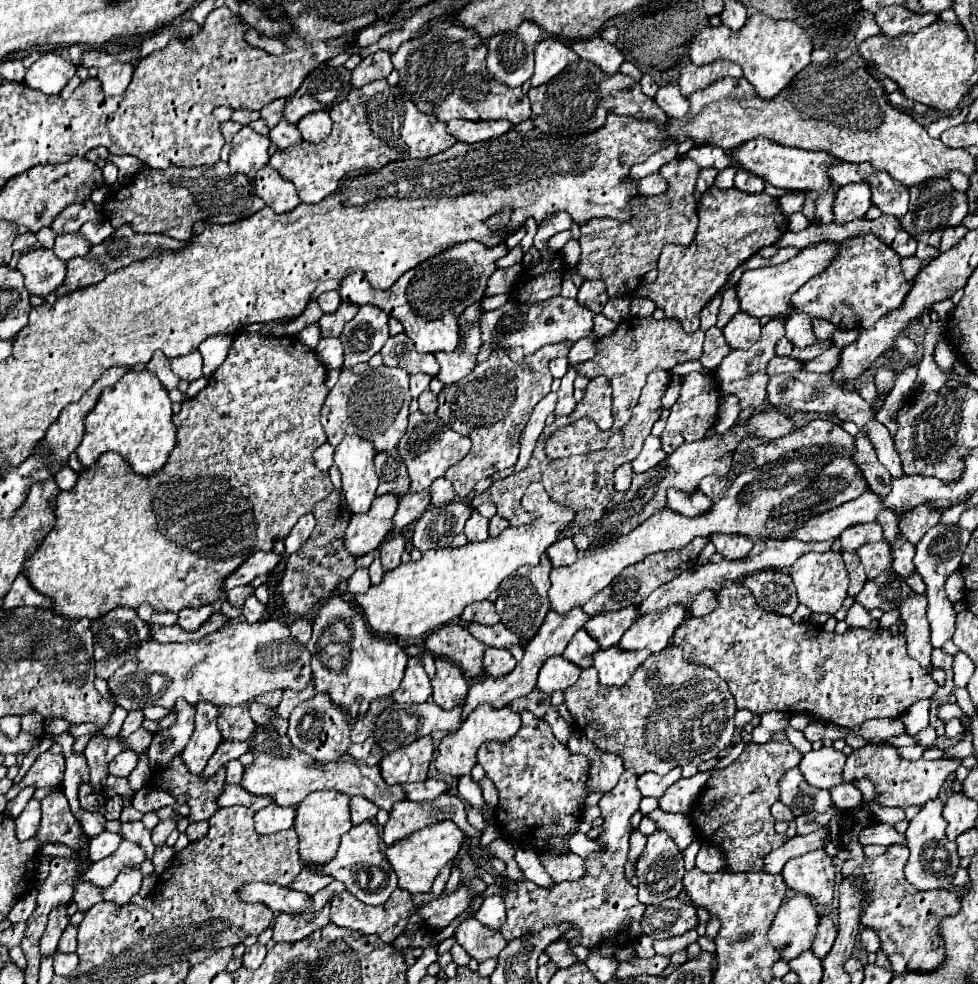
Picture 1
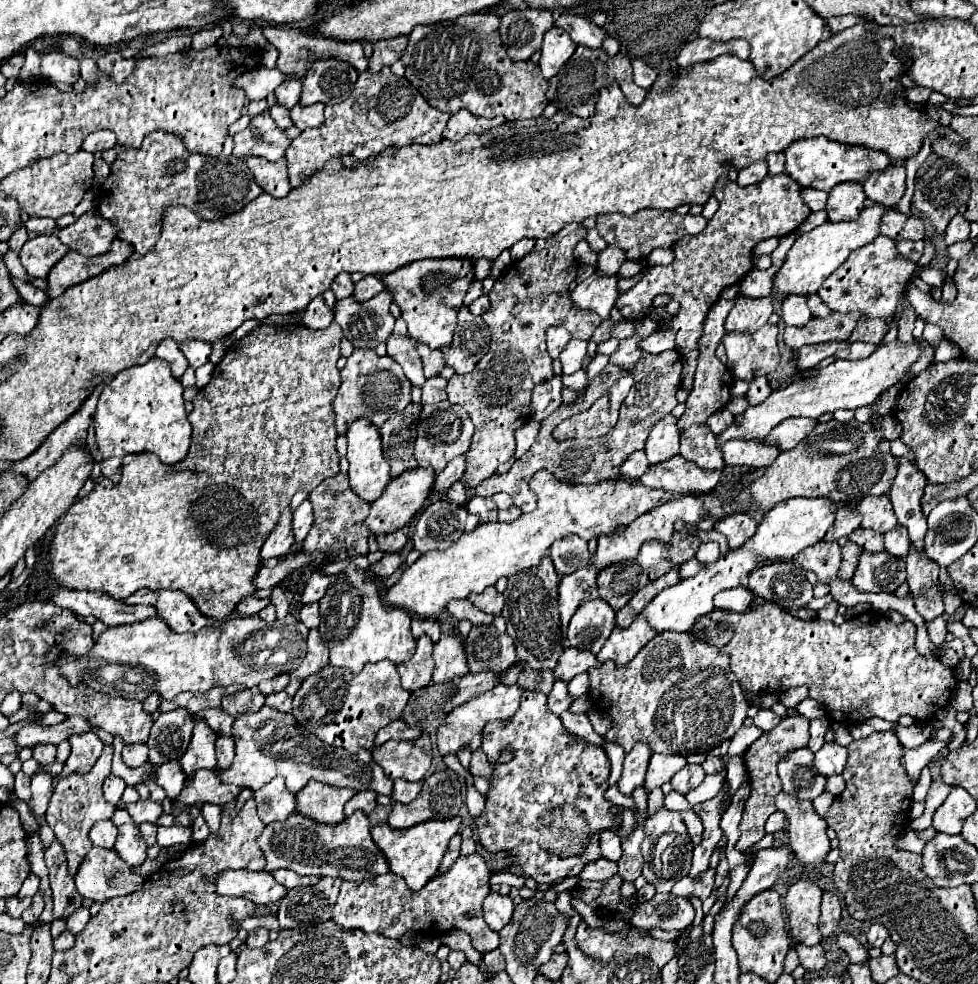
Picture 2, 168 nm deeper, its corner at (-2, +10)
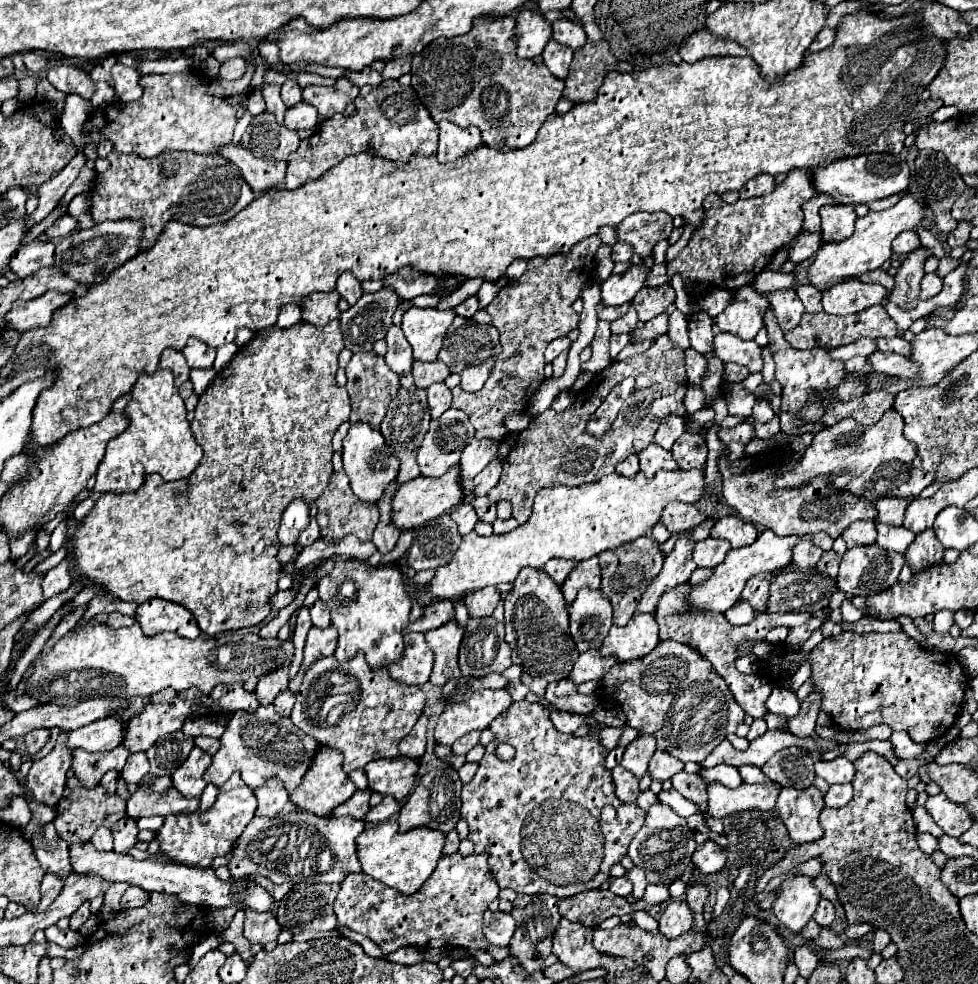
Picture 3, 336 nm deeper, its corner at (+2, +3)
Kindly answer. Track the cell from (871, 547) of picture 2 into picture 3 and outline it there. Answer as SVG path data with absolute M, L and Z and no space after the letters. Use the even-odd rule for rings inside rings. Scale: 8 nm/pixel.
M858 520L852 522L844 532L842 532L844 542L848 548L858 546L858 544L874 544L876 542L876 528L872 520Z

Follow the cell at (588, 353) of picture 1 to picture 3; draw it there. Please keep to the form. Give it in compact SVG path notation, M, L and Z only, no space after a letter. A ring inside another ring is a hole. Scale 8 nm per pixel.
M660 314L660 316L656 316L654 320L650 320L650 322L646 322L644 326L640 326L640 328L636 328L630 336L632 336L632 340L652 340L652 338L656 338L656 336L660 336L660 334L666 334L668 332L668 316L666 314Z

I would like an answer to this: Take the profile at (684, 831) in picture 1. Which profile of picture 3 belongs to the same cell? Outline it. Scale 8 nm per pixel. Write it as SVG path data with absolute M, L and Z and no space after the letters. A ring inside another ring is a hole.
M706 842L704 846L698 846L692 860L702 874L716 874L726 868L726 854L716 842Z

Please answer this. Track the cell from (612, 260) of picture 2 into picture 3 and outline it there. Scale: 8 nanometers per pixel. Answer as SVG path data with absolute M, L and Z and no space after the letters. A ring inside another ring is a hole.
M618 242L614 248L612 248L612 260L614 262L628 262L634 254L634 248L626 242Z

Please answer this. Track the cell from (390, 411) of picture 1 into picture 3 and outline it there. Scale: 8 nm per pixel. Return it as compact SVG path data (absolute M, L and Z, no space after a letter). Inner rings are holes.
M374 350L370 352L358 352L350 358L346 366L346 376L348 376L348 396L352 402L352 414L350 422L366 422L372 428L378 428L380 422L384 420L384 414L388 410L388 404L396 398L398 388L400 388L400 378L396 372L390 370L390 366L384 362L382 356L378 356Z

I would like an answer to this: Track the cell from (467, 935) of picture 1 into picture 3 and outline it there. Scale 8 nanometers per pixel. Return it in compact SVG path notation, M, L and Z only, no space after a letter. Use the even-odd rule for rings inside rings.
M456 852L450 856L442 854L432 876L412 896L404 896L388 886L382 886L366 874L348 874L342 880L334 912L342 926L368 936L382 948L384 956L404 946L440 950L482 948L500 962L510 954L510 950L488 944L482 932L482 916L490 902L498 898L498 892L500 886L488 870L488 854L462 856Z

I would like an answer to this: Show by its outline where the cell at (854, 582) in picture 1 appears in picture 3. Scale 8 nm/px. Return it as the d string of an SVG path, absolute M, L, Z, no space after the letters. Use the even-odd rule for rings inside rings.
M828 550L822 554L820 562L816 564L816 572L822 572L822 574L828 574L830 578L836 578L838 576L838 564L840 564L840 554L836 554L834 550Z

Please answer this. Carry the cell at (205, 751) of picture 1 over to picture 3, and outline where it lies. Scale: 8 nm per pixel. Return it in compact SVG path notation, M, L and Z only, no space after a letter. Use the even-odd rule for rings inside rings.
M194 748L188 756L188 760L172 774L172 784L174 788L186 796L186 798L200 798L202 790L206 788L206 782L204 782L204 770L208 768L210 764L210 756L200 750L200 748Z

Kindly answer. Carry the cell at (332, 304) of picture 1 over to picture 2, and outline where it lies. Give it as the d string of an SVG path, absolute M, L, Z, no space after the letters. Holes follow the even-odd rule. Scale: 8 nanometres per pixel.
M340 273L334 281L332 281L332 291L334 291L334 295L336 295L336 301L340 301L340 299L346 299L346 297L350 297L352 295L352 281L350 281L350 275L348 273Z

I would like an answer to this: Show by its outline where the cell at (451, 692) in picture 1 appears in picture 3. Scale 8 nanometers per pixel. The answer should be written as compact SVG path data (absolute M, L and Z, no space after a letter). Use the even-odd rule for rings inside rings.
M452 618L444 626L428 630L426 642L434 650L434 670L430 682L444 686L452 678L460 678L458 668L458 648L464 636L464 628Z

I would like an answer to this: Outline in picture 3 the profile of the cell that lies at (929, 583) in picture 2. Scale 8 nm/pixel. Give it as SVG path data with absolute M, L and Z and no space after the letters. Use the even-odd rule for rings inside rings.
M932 528L916 534L914 542L908 546L904 554L912 572L920 572L920 568L928 564L940 564L942 556L944 556L944 546L940 544Z

